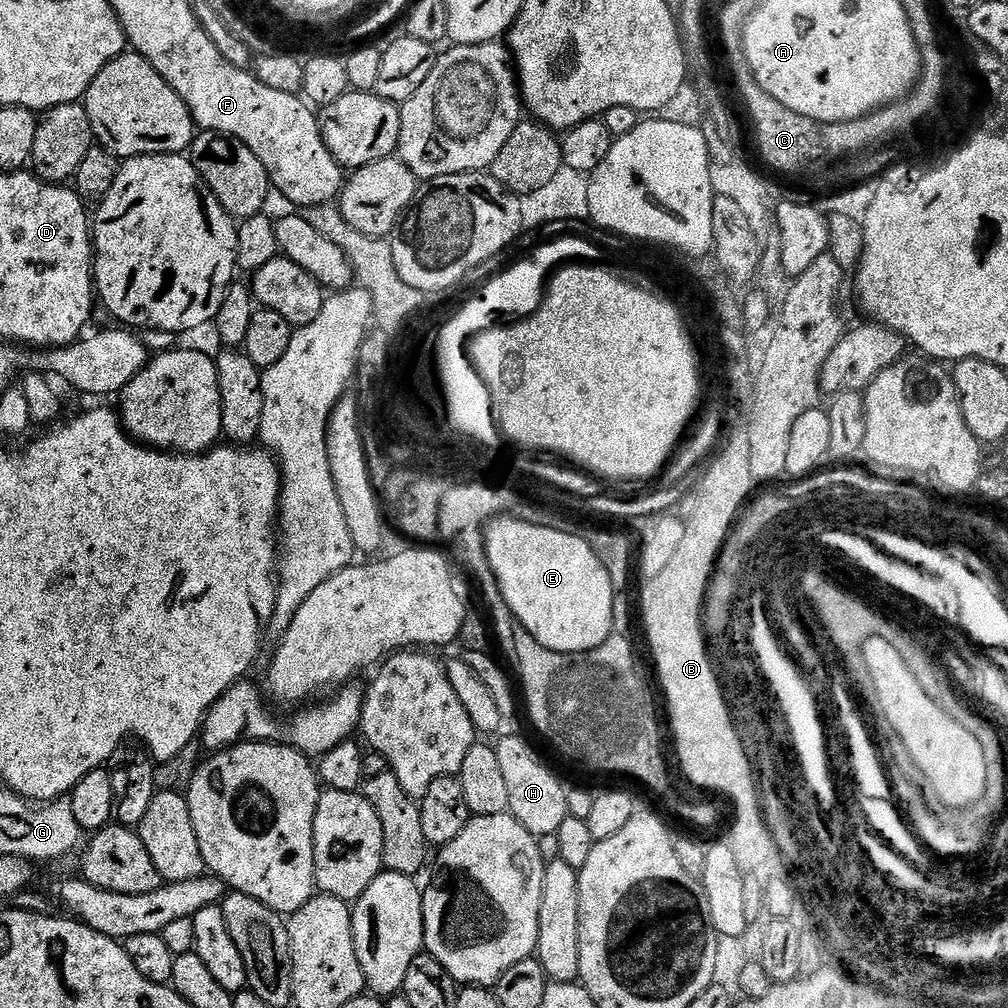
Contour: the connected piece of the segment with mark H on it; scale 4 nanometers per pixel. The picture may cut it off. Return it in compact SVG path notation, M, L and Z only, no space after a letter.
M517 734L514 736L500 736L497 741L495 741L494 747L496 753L498 754L498 762L502 765L502 779L506 781L506 791L510 794L510 806L508 807L508 812L515 820L518 821L519 824L525 828L530 835L535 836L537 838L541 836L554 836L557 834L559 827L562 826L562 822L565 822L568 818L568 794L565 788L565 785L560 785L560 780L558 777L555 776L554 773L548 769L548 764L546 761L543 760L542 757L539 756L538 753L535 752L534 749L531 748L530 745L527 744L526 741L523 740L523 735Z

